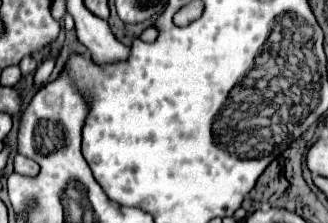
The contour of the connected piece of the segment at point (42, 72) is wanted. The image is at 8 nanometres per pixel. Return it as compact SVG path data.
M55 57L45 59L37 68L34 77L34 87L38 88L40 83L44 83L51 75L55 66Z

